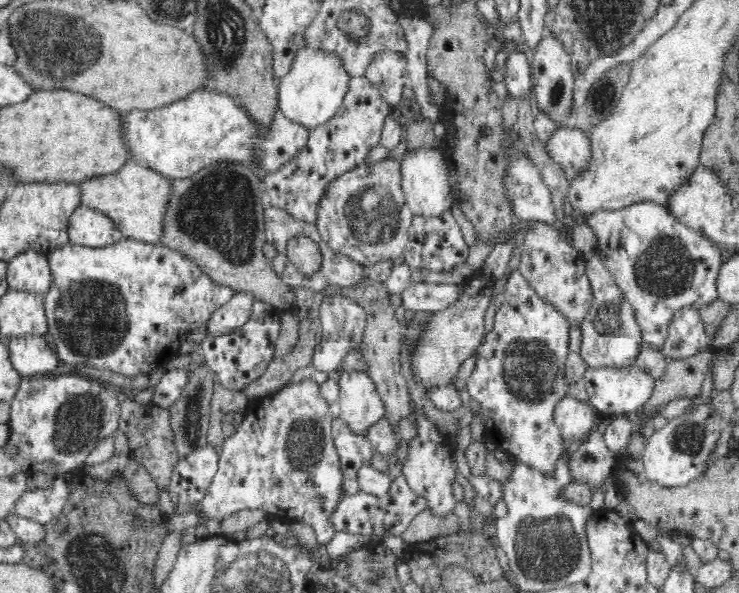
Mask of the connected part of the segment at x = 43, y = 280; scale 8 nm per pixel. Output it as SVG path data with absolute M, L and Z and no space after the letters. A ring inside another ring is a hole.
M28 250L10 260L7 271L9 289L46 294L54 286L54 273L47 252Z

